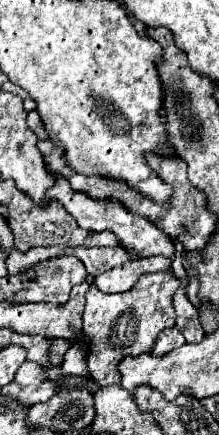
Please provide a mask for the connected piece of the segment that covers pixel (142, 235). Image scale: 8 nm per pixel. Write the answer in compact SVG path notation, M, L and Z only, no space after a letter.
M57 176L57 182L55 186L47 192L49 198L55 198L59 200L67 212L77 220L77 224L85 230L93 230L93 232L103 232L103 230L109 230L113 232L117 238L119 238L119 244L121 248L125 250L133 250L137 252L139 256L165 256L165 258L171 258L175 254L175 244L173 240L165 234L165 232L159 232L159 228L155 228L145 216L135 216L131 212L127 212L123 208L123 204L119 202L107 202L107 200L93 200L89 198L87 194L83 192L77 192L69 186L69 182L63 178L63 176Z

